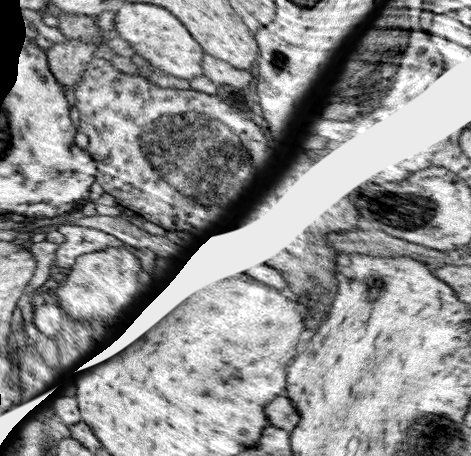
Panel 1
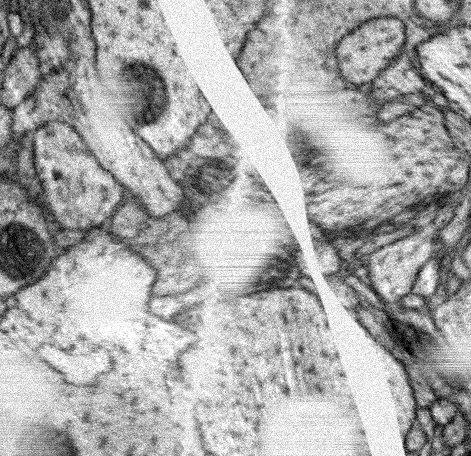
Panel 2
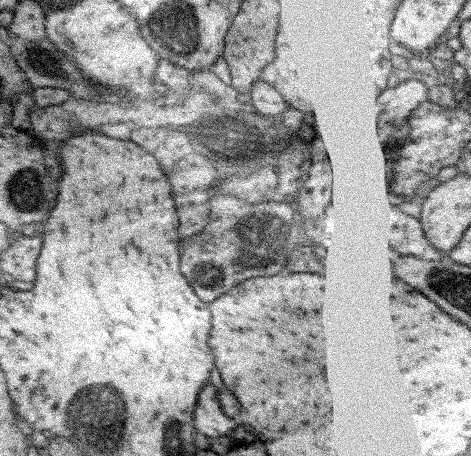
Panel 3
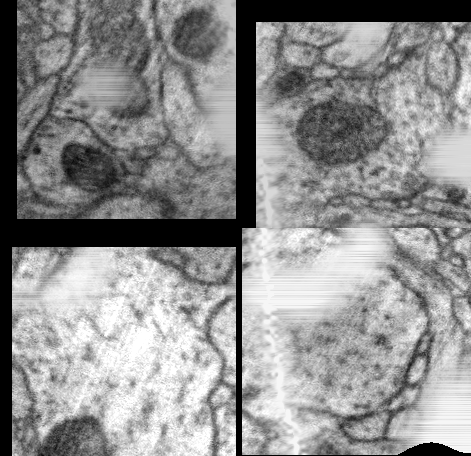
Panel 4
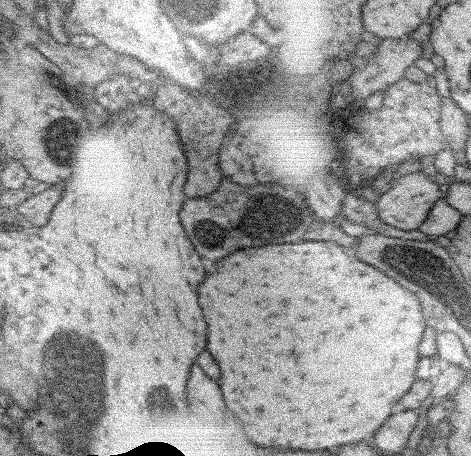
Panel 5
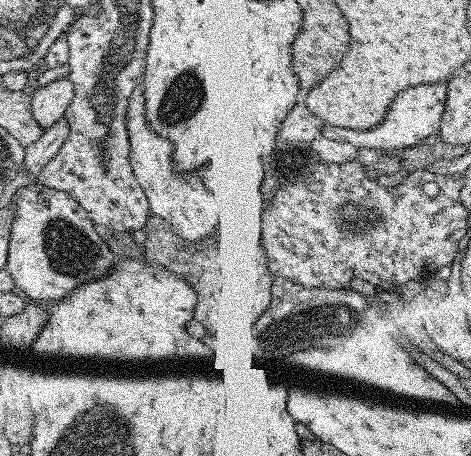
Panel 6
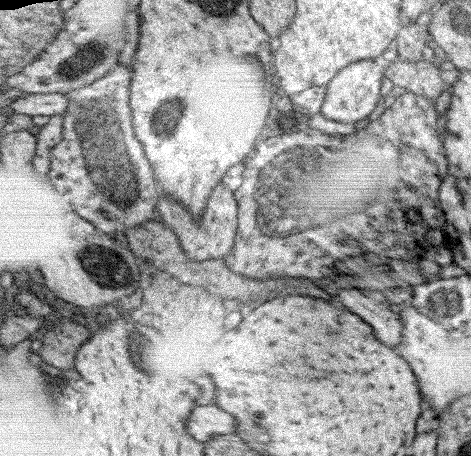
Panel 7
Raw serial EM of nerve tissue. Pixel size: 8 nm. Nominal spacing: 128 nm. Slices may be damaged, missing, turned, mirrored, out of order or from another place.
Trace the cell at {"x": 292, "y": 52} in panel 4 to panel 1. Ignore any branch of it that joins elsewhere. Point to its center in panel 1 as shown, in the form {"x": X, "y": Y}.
{"x": 215, "y": 70}

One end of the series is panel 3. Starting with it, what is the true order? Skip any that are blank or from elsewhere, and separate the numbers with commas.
3, 5, 2, 6, 4, 1, 7

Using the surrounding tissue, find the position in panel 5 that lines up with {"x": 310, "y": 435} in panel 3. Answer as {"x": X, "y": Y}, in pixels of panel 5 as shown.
{"x": 285, "y": 414}

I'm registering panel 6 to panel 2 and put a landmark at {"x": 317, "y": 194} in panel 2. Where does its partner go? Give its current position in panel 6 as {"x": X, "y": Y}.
{"x": 361, "y": 234}

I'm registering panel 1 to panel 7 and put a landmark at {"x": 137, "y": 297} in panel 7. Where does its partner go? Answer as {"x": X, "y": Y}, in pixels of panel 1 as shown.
{"x": 369, "y": 230}

